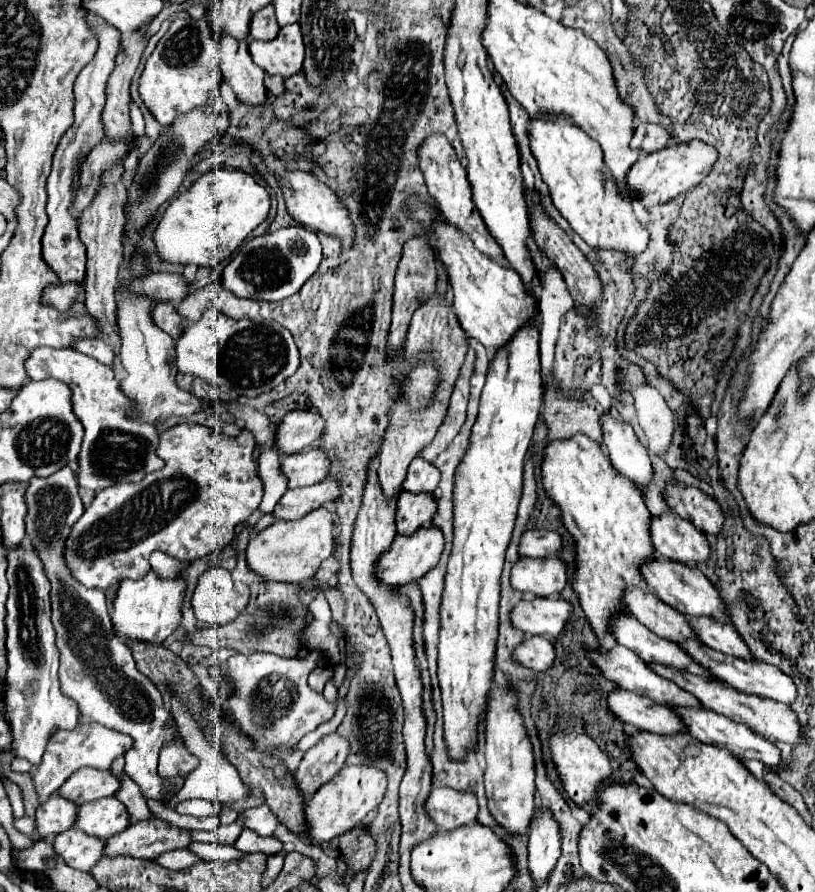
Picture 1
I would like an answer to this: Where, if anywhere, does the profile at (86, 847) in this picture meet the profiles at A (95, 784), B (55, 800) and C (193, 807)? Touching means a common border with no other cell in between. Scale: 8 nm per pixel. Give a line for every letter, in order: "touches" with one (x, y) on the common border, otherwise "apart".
A: apart
B: touches (63, 831)
C: apart

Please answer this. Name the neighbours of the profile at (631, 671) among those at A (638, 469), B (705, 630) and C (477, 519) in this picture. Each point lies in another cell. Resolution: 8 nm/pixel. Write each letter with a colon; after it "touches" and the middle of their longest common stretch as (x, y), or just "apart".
A: apart
B: apart
C: apart

